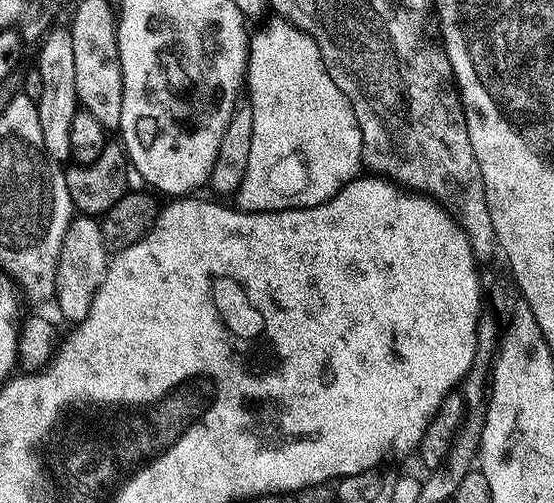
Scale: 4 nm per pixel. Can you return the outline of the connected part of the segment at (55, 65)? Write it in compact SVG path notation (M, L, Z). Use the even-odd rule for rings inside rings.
M52 27L38 45L39 77L41 98L37 101L41 118L41 138L45 142L48 156L56 162L71 160L69 130L73 123L73 114L79 108L77 98L77 66L73 63L73 38L66 27Z

